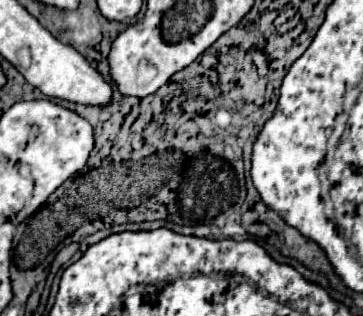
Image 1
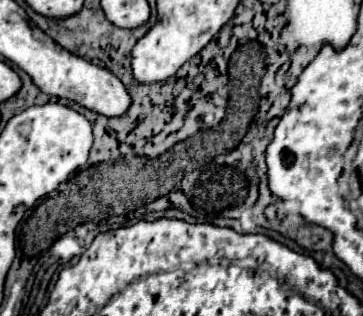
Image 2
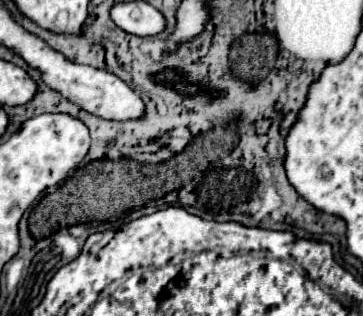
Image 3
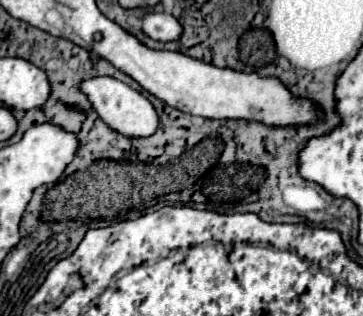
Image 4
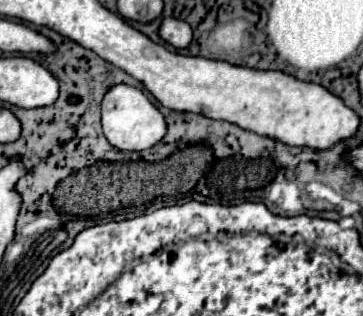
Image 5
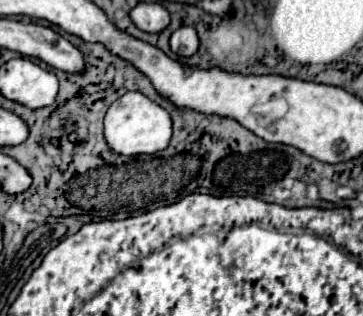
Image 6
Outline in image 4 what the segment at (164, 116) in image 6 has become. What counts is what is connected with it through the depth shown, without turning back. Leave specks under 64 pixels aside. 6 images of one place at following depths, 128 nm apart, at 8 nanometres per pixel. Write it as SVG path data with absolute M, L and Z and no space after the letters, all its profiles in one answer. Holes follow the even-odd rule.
M92 78L82 82L82 90L88 94L92 106L96 108L98 116L118 134L126 136L126 138L148 138L158 130L158 114L152 106L152 102L142 96L138 90L126 86L124 82L116 80L116 78Z

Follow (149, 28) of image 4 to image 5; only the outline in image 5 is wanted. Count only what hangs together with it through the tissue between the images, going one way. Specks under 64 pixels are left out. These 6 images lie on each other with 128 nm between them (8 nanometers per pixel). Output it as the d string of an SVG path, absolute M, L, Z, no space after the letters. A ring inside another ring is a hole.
M164 18L160 24L160 36L174 48L182 50L182 48L188 48L188 44L192 42L192 28L184 20Z

